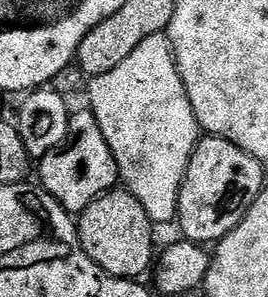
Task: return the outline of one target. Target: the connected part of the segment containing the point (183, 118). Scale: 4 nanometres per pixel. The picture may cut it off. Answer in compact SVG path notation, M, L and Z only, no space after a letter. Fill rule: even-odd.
M169 34L147 37L125 61L116 65L116 69L93 76L89 80L89 97L88 109L96 121L100 121L100 133L104 133L104 141L108 141L112 157L116 157L121 186L144 205L144 213L148 213L151 224L173 224L178 217L178 194L188 161L198 144L200 128L174 60Z

